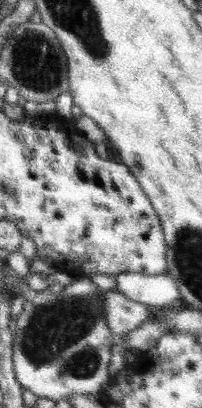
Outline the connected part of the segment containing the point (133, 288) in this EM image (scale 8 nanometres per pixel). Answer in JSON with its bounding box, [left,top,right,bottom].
[115,272,181,308]

